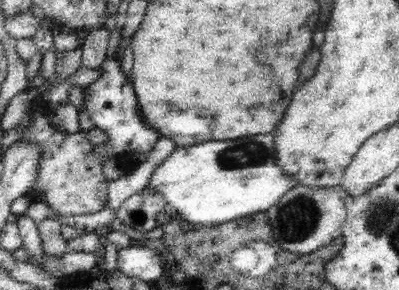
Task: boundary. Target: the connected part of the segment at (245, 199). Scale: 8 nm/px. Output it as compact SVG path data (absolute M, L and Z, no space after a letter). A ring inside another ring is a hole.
M254 135L238 137L233 141L206 141L187 147L176 147L173 152L157 166L149 183L145 185L150 195L160 195L181 215L181 220L193 224L212 227L220 222L229 222L249 214L267 211L289 191L297 187L297 180L283 172L275 156L275 135Z

